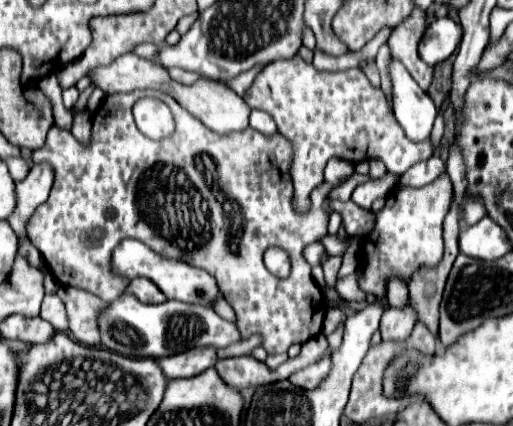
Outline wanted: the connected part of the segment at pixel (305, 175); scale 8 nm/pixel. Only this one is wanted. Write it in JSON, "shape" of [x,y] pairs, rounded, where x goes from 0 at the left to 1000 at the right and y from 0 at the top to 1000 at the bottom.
{"shape":[[[581,127],[561,141],[534,141],[522,150],[495,188],[495,207],[483,207],[476,221],[476,239],[487,254],[503,254],[522,263],[538,296],[542,310],[569,338],[569,427],[573,427],[573,484],[581,493],[596,493],[604,484],[604,451],[632,427],[632,394],[643,371],[674,376],[674,380],[710,380],[737,371],[752,385],[756,404],[784,413],[795,394],[803,394],[811,380],[834,376],[846,362],[846,338],[842,329],[827,333],[803,333],[795,319],[788,319],[788,305],[768,277],[768,263],[749,225],[745,211],[733,211],[717,183],[698,164],[667,164],[667,169],[624,169],[612,160],[612,150],[593,146]]]}

